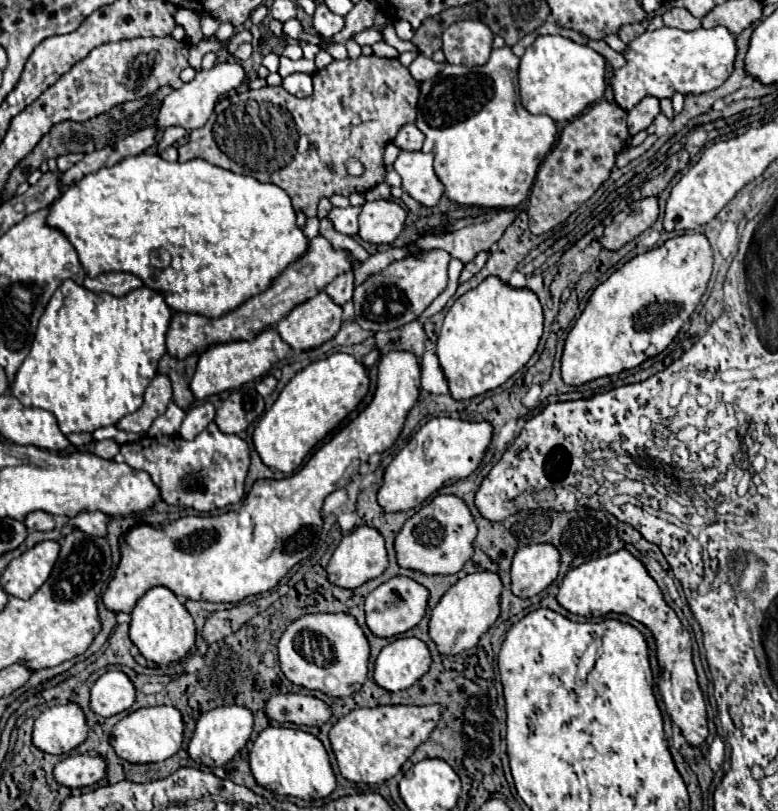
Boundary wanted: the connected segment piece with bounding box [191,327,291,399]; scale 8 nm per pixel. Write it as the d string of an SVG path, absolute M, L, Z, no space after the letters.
M275 327L263 329L251 341L215 343L201 353L193 381L191 381L191 389L197 399L205 399L209 395L239 389L241 385L263 377L275 363L283 361L289 353L291 353L291 347L281 339L281 335L275 331Z

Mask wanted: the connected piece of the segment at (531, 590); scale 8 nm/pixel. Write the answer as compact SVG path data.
M527 545L513 557L511 591L517 597L535 597L555 581L557 573L559 551L553 545Z

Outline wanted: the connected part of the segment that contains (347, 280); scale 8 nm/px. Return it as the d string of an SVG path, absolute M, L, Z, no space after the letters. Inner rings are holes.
M345 271L343 275L335 277L335 279L325 287L325 291L327 291L327 295L329 295L335 303L345 305L345 303L353 297L353 281L355 281L353 271Z

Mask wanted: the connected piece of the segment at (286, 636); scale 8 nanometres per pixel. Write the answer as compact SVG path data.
M347 613L303 615L293 621L279 639L279 663L285 677L301 687L331 697L347 697L367 679L369 641L357 621Z

